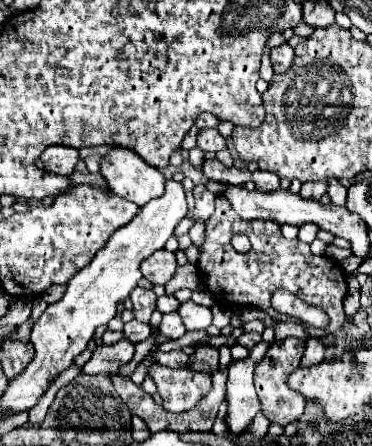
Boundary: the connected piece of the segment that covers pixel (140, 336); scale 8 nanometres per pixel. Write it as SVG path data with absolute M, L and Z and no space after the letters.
M132 320L132 322L126 322L124 324L124 336L132 342L132 344L138 344L142 340L146 340L150 336L150 326L148 324L142 324L138 320Z

